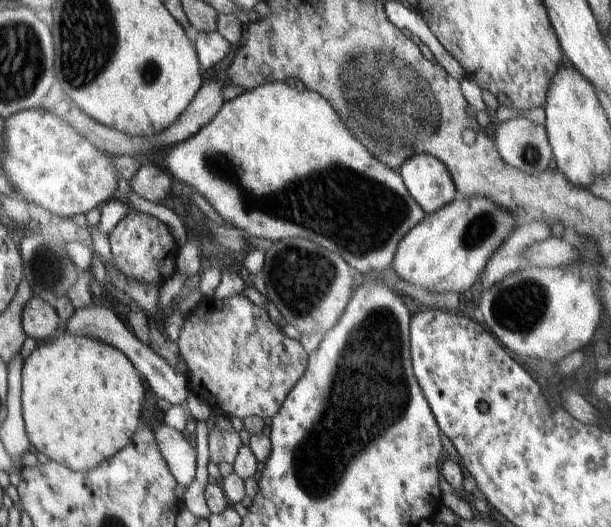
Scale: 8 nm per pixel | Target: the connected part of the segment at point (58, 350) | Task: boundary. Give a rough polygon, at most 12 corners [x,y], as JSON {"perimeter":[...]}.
{"perimeter":[[65,332],[22,369],[41,458],[86,472],[139,431],[142,376]]}

